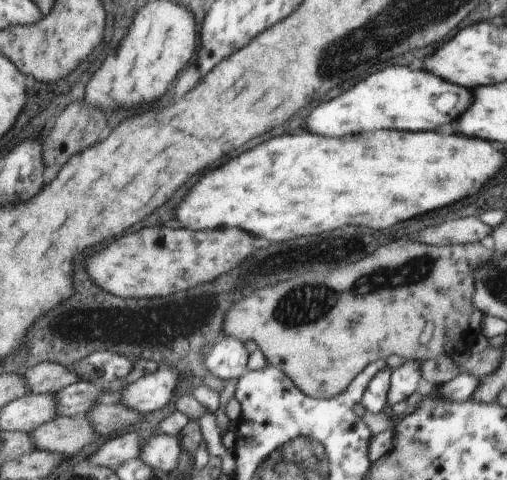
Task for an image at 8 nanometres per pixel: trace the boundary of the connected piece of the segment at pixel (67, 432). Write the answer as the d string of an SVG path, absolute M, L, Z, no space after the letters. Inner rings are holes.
M58 416L32 431L30 437L35 449L73 456L89 446L95 434L89 416Z

